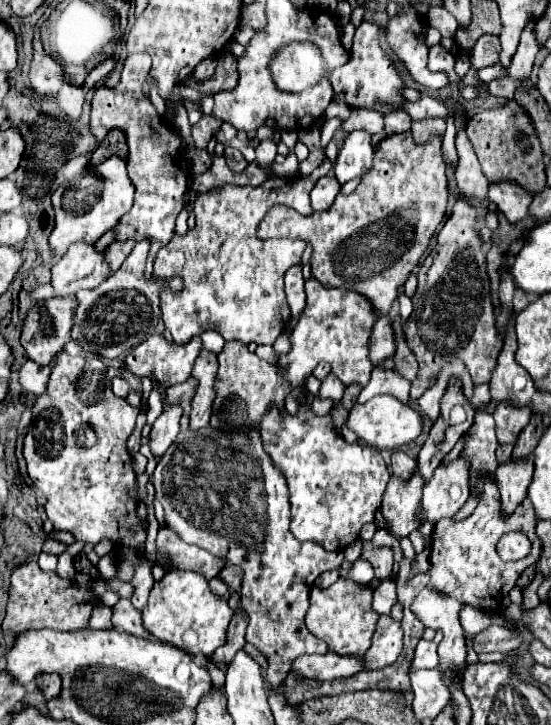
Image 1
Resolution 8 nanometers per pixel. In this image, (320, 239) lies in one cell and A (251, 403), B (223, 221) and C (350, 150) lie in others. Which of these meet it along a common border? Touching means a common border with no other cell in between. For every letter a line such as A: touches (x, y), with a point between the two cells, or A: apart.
A: touches (349, 289)
B: touches (281, 237)
C: touches (371, 164)

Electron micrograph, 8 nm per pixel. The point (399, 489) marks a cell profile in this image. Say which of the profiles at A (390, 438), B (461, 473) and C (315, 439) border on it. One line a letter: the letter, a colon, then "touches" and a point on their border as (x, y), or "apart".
A: apart
B: touches (421, 501)
C: touches (384, 490)

